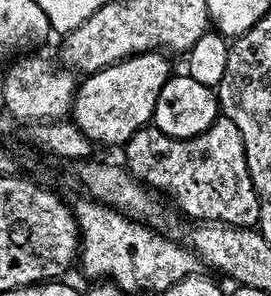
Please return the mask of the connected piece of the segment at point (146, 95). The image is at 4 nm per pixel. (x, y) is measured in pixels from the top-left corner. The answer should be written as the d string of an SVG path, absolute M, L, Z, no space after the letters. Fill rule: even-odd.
M163 52L135 54L96 73L89 73L76 86L76 95L72 98L70 121L81 129L82 135L97 146L116 145L122 147L134 135L134 131L145 128L156 109L156 96L164 89L168 81L168 61Z

